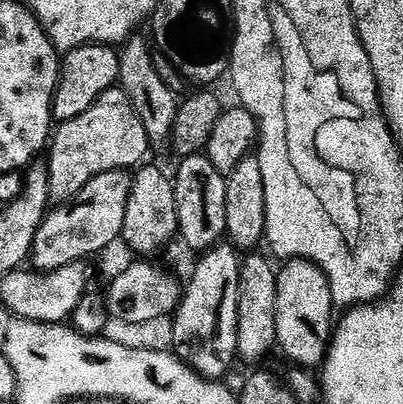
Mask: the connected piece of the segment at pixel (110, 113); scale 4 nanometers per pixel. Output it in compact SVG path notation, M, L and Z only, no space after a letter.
M112 88L73 120L58 123L49 142L51 159L47 162L47 170L51 173L50 189L59 190L63 200L70 200L89 180L105 172L127 172L138 167L147 154L147 126L143 118L123 89Z

